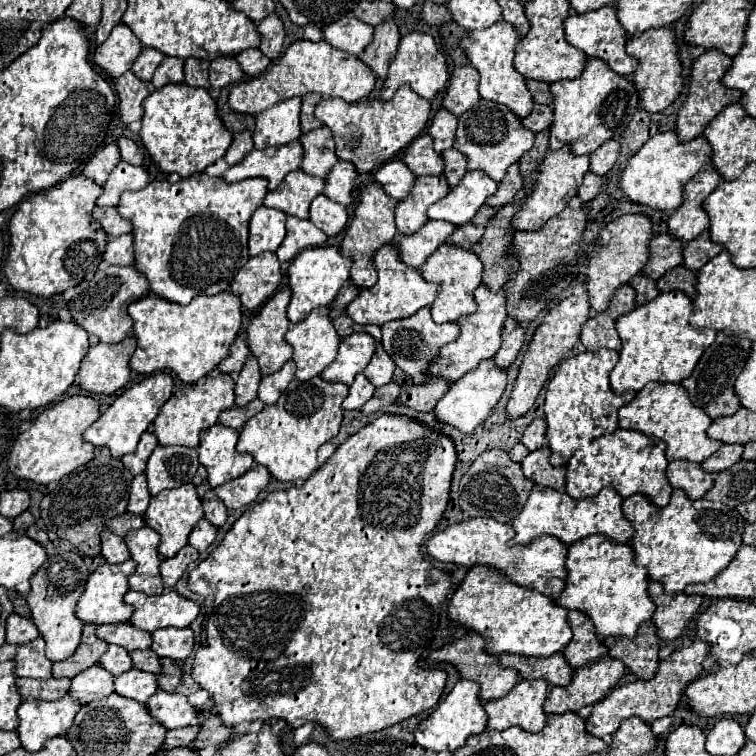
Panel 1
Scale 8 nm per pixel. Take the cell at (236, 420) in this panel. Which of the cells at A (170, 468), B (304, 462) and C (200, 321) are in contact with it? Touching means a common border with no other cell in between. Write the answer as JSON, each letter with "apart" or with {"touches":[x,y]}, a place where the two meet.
{"A":"apart","B":{"touches":[251,418]},"C":"apart"}

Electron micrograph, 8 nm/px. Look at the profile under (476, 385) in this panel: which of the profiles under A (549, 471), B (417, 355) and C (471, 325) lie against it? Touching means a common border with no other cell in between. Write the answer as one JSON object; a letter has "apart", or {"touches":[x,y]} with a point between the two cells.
{"A":"apart","B":"apart","C":{"touches":[472,369]}}

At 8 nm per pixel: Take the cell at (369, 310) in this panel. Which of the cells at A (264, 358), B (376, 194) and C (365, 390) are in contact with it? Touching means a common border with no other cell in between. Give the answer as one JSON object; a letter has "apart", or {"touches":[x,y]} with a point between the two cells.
{"A":"apart","B":{"touches":[374,265]},"C":"apart"}

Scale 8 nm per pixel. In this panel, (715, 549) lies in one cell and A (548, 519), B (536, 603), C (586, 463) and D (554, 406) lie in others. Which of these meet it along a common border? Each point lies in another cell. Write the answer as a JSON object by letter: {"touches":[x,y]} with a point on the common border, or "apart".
{"A":{"touches":[627,519]},"B":"apart","C":{"touches":[650,499]},"D":"apart"}

